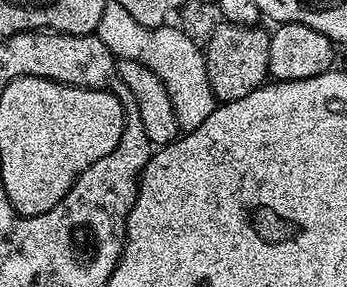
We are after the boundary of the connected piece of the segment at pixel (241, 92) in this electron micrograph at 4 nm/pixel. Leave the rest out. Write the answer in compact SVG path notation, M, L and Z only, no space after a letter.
M221 22L204 41L207 79L218 101L247 98L251 90L259 90L270 79L269 32L261 26Z

